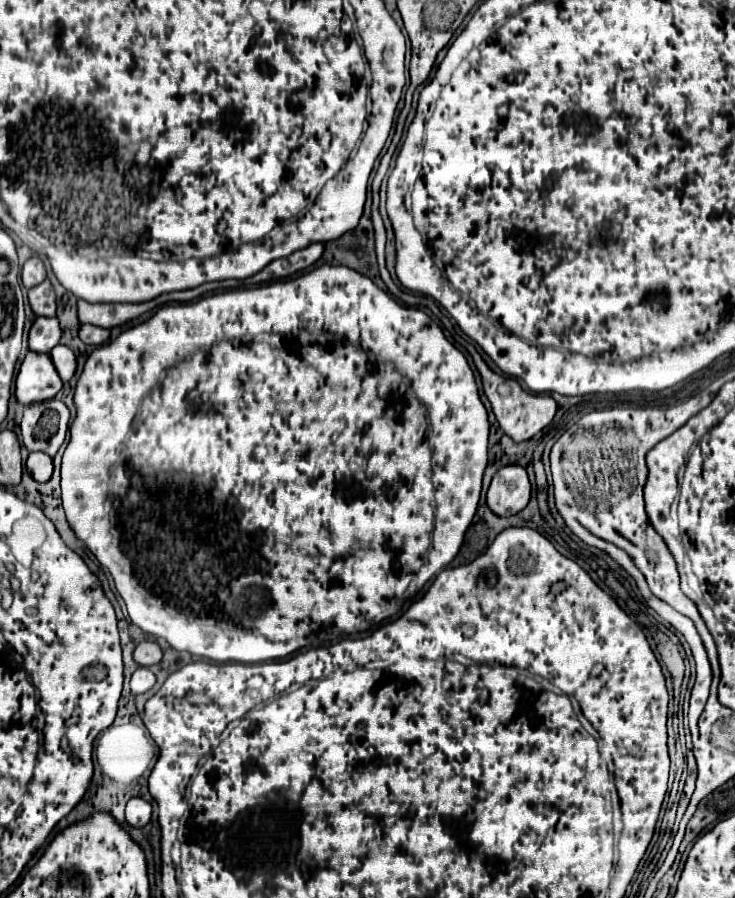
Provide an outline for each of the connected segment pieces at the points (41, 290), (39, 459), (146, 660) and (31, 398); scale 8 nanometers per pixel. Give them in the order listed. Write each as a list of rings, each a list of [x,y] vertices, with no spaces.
[[[49,280],[29,290],[29,306],[35,312],[35,316],[47,316],[47,318],[55,316],[55,292]]]
[[[29,454],[27,470],[35,482],[47,482],[53,474],[53,460],[47,454]]]
[[[145,640],[141,644],[137,644],[135,652],[133,652],[133,658],[139,666],[153,666],[153,664],[159,664],[161,662],[161,648],[157,642],[151,642],[151,640]]]
[[[27,352],[17,380],[15,380],[15,398],[21,404],[35,404],[55,398],[63,382],[57,378],[57,370],[47,354]]]

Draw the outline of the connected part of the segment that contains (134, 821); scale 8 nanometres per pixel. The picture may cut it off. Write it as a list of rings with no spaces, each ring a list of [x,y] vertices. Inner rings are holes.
[[[131,798],[125,808],[125,822],[135,828],[143,828],[151,820],[151,806],[143,798]]]

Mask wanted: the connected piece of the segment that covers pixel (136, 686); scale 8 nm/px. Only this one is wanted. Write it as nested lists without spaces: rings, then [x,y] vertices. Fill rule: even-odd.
[[[137,668],[131,676],[131,692],[133,694],[143,694],[151,690],[155,684],[155,674],[149,668]]]

